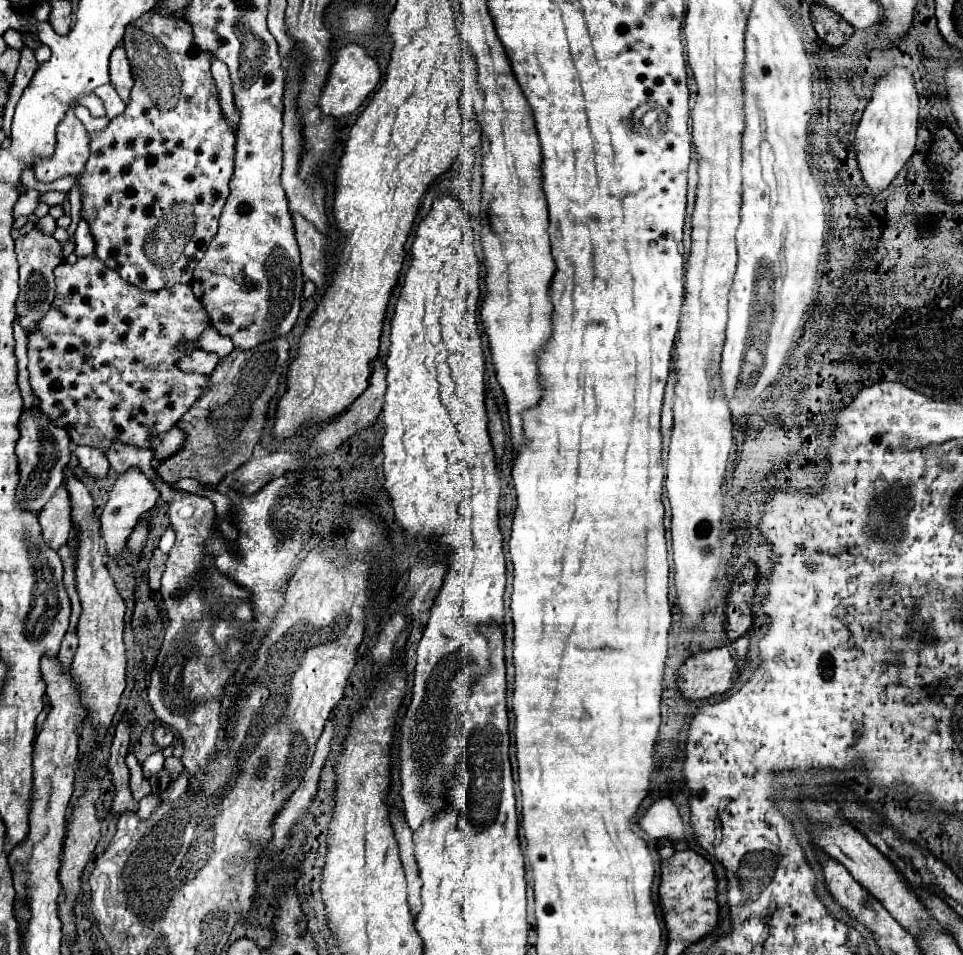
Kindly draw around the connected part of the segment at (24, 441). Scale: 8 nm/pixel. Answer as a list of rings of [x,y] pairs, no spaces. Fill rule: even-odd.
[[[29,413],[21,417],[19,431],[21,431],[21,437],[15,449],[17,461],[19,461],[19,485],[15,493],[23,509],[31,509],[35,515],[39,515],[43,505],[47,505],[47,501],[55,495],[55,491],[63,483],[63,471],[71,457],[71,441],[67,431],[61,427],[55,427],[53,421],[43,413],[39,415]]]

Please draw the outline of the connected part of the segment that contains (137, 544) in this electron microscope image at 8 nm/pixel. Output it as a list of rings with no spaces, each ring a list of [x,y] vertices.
[[[141,523],[141,525],[131,533],[127,545],[129,545],[129,549],[131,549],[133,553],[139,553],[141,547],[145,545],[145,539],[147,539],[147,523]]]

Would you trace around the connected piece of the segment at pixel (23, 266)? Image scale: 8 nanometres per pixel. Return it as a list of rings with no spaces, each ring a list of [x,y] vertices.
[[[33,217],[33,229],[15,241],[15,253],[19,261],[19,299],[17,299],[17,315],[19,323],[25,331],[31,331],[37,327],[39,319],[49,311],[51,301],[55,299],[55,281],[53,281],[53,269],[63,261],[63,245],[55,241],[53,237],[47,237],[45,233],[39,233],[39,217]]]

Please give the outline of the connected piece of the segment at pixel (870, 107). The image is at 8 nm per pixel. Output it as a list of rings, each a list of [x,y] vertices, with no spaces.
[[[893,67],[889,73],[879,77],[873,87],[873,95],[863,111],[863,117],[855,133],[855,153],[857,163],[863,175],[863,181],[871,187],[873,193],[883,191],[893,177],[903,169],[907,159],[915,151],[917,137],[917,119],[919,119],[919,93],[909,69]]]

